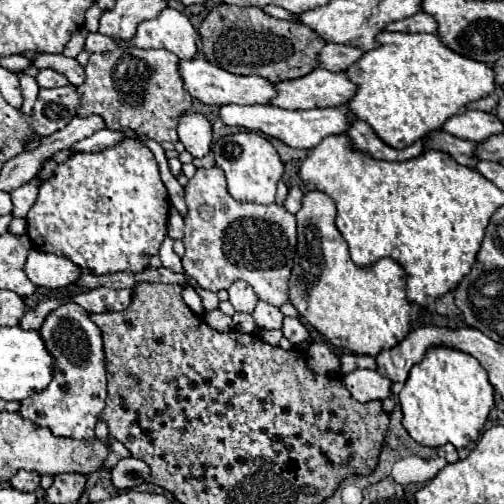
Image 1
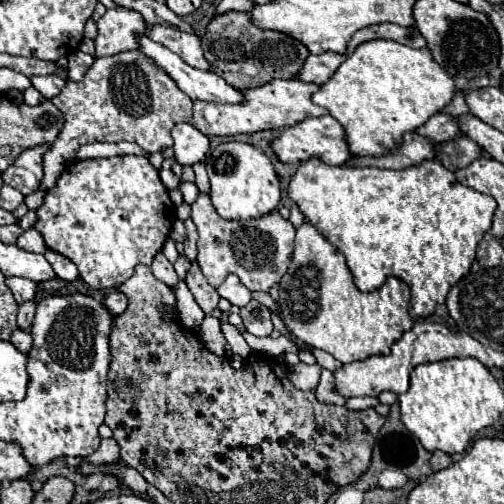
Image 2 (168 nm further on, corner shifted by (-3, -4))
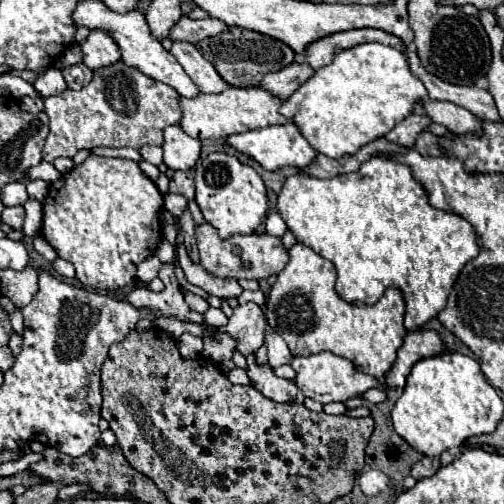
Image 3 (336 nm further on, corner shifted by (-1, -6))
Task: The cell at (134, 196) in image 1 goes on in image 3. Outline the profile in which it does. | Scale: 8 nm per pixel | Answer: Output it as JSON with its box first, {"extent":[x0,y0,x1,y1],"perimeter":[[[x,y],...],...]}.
{"extent":[41,154,163,290],"perimeter":[[[91,154],[83,164],[49,184],[49,194],[43,200],[41,236],[63,260],[69,260],[75,266],[77,280],[81,284],[95,290],[119,290],[135,280],[137,266],[157,250],[163,234],[161,212],[163,196],[155,182],[143,174],[137,162]]]}

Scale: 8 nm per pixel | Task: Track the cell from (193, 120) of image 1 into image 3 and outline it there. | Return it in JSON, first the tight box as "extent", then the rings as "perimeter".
{"extent":[163,126,201,170],"perimeter":[[[167,126],[165,128],[165,142],[163,142],[163,162],[171,170],[191,170],[201,152],[201,142],[191,138],[181,130],[181,126]]]}

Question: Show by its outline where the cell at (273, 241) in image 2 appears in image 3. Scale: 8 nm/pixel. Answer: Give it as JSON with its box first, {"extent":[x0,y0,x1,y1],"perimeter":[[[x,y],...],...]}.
{"extent":[195,222,289,280],"perimeter":[[[209,222],[203,224],[195,224],[195,236],[197,236],[197,244],[199,244],[199,256],[201,256],[201,266],[205,270],[209,270],[209,274],[217,276],[217,278],[235,278],[235,280],[267,280],[269,276],[277,276],[289,262],[289,252],[283,246],[283,240],[277,236],[269,236],[269,234],[233,234],[233,238],[223,240],[217,230],[213,230],[213,226],[209,226]]]}

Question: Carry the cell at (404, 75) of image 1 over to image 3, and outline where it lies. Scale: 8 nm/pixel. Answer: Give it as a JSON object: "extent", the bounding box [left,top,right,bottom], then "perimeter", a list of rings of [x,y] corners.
{"extent":[279,42,429,158],"perimeter":[[[371,42],[337,54],[329,66],[319,68],[313,78],[309,78],[291,98],[287,98],[279,112],[299,124],[303,136],[321,154],[329,158],[343,158],[345,154],[355,154],[361,146],[385,136],[397,122],[403,122],[409,114],[413,114],[413,106],[427,96],[429,94],[423,82],[409,70],[409,60],[401,50]]]}

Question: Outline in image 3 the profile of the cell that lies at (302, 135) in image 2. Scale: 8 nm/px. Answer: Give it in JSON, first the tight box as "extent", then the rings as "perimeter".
{"extent":[227,124,317,170],"perimeter":[[[283,124],[283,126],[269,126],[263,130],[253,130],[253,132],[243,132],[243,134],[233,134],[227,138],[227,144],[237,148],[239,152],[251,156],[257,160],[265,170],[279,170],[283,166],[295,166],[295,168],[305,168],[315,162],[317,150],[309,146],[307,138],[297,130],[297,124]]]}

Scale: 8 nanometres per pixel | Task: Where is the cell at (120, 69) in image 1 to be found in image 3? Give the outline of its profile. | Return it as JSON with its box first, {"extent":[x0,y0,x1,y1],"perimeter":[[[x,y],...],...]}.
{"extent":[43,62,181,162],"perimeter":[[[115,62],[113,66],[105,66],[101,70],[95,70],[93,80],[83,86],[81,92],[65,90],[59,96],[45,98],[45,112],[49,116],[49,136],[43,148],[43,160],[53,162],[59,156],[75,156],[81,148],[95,148],[95,146],[109,146],[109,148],[143,148],[147,144],[161,146],[163,142],[163,128],[169,124],[181,122],[181,106],[179,106],[179,94],[171,86],[165,86],[163,82],[157,82],[139,70],[133,70],[133,66],[125,66],[125,62]]]}

